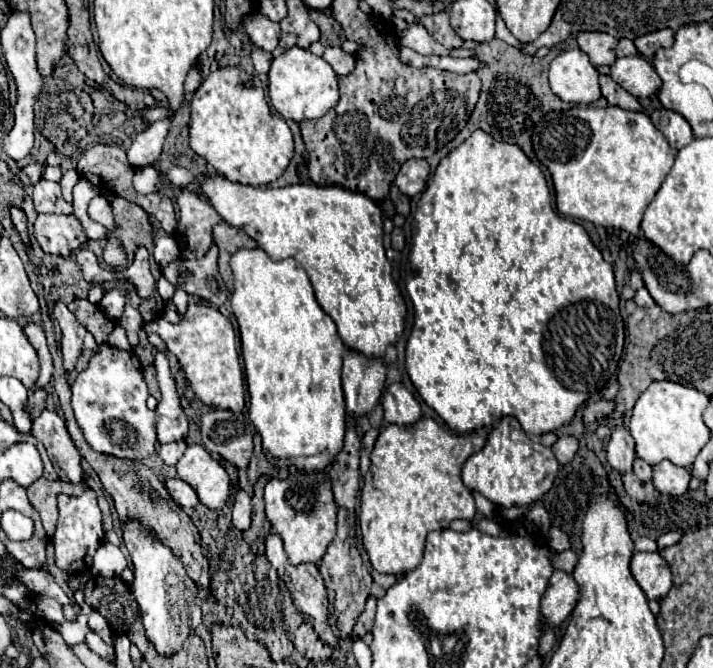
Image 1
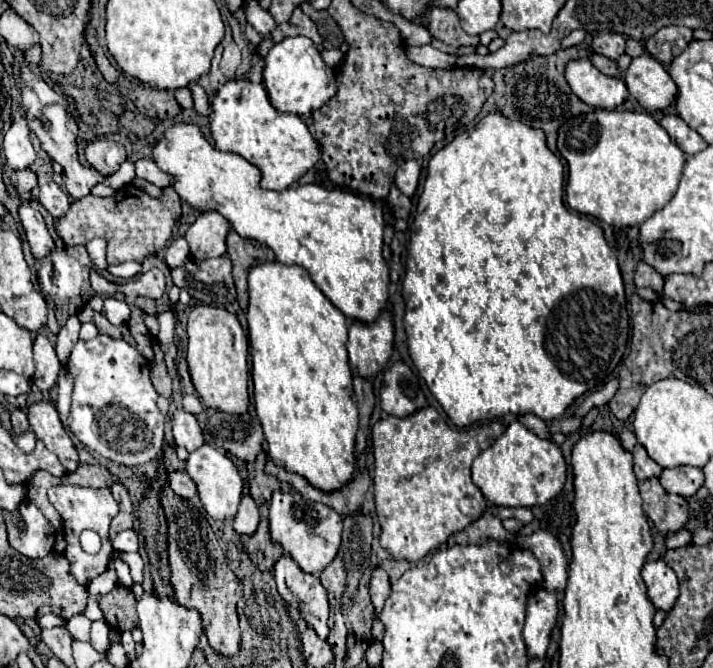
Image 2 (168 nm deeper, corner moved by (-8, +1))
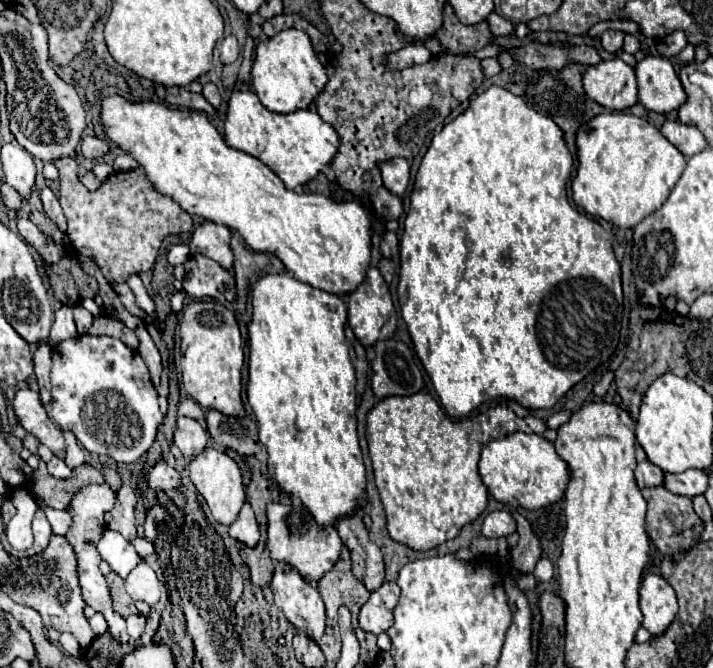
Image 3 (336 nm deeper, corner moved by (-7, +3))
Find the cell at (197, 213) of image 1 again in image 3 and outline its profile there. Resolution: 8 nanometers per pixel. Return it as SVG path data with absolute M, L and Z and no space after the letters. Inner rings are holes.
M204 222L194 230L188 246L192 254L204 254L216 260L224 270L232 270L234 266L234 256L230 250L230 230L222 224Z

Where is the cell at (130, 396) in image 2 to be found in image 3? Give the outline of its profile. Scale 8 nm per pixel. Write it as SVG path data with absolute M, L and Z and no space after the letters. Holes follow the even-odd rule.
M82 334L68 338L52 348L52 420L62 428L70 430L78 442L96 454L114 458L116 462L136 462L156 438L156 430L162 422L162 412L158 408L158 392L150 380L148 368L136 350L130 350L116 338L110 336L90 336Z

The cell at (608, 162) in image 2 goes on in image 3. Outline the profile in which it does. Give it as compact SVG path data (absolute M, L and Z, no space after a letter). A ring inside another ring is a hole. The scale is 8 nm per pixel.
M606 112L590 120L578 130L576 136L578 142L578 172L572 180L572 200L578 208L592 216L600 216L606 222L612 222L618 228L634 228L640 220L656 212L676 186L686 158L682 152L672 146L658 128L654 128L648 120L638 118L634 114L626 112Z

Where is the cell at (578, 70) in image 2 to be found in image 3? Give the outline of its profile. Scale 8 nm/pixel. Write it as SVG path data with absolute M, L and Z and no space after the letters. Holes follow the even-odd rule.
M620 58L590 66L582 82L588 96L608 110L626 110L638 102L634 68Z

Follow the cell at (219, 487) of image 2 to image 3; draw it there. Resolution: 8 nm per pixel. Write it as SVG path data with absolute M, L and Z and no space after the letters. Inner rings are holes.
M206 448L200 456L192 458L190 462L190 480L194 482L196 490L204 496L212 516L216 522L230 526L236 518L240 508L246 502L246 492L244 492L244 484L242 484L242 474L238 464L224 452L218 452L214 448Z

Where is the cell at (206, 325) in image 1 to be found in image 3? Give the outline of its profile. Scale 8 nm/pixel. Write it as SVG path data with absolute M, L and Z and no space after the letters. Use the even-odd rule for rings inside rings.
M190 302L180 320L182 336L182 382L186 392L202 406L226 416L244 416L242 369L244 340L234 314L218 302Z

